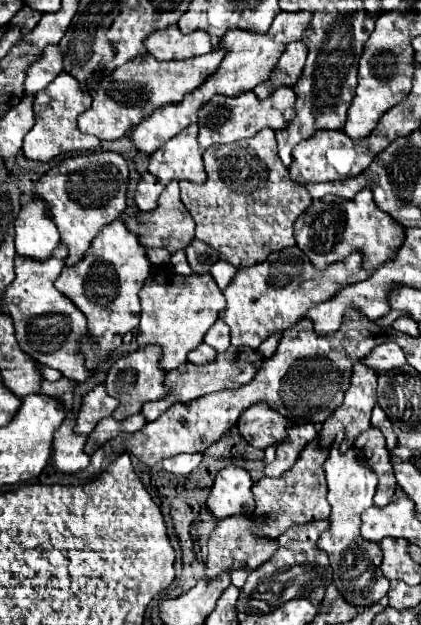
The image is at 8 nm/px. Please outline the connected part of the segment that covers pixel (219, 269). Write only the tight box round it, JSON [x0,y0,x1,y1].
[210,261,236,289]

